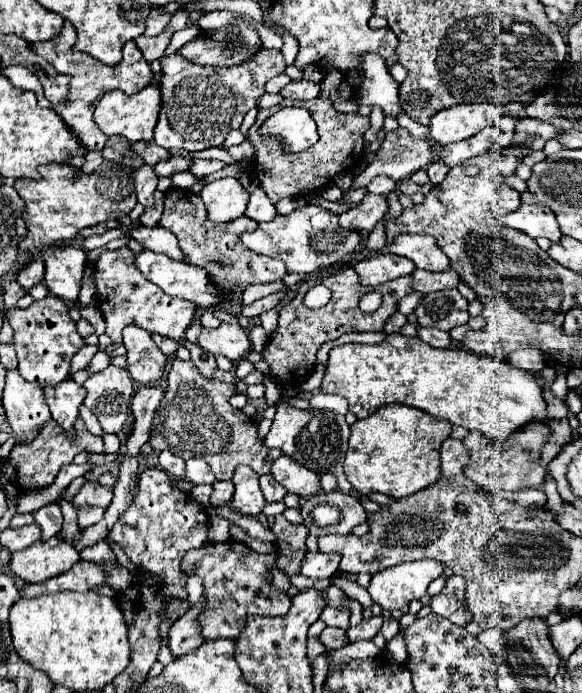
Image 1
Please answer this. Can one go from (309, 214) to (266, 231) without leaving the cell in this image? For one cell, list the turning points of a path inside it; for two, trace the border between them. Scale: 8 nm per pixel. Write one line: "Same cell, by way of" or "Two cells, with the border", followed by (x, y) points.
Same cell, by way of (287, 233)

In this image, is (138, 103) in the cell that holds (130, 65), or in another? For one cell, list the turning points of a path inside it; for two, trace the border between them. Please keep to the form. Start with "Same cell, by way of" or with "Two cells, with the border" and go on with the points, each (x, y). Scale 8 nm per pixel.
Two cells, with the border (98, 104), (103, 94), (106, 94), (108, 91), (122, 90), (128, 96), (133, 96), (133, 94), (140, 92), (145, 86), (153, 82)

